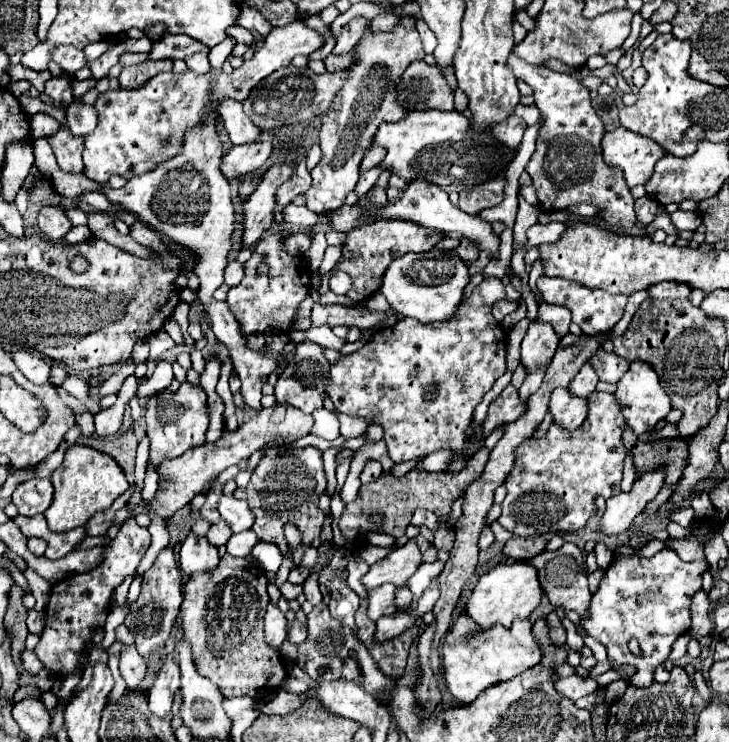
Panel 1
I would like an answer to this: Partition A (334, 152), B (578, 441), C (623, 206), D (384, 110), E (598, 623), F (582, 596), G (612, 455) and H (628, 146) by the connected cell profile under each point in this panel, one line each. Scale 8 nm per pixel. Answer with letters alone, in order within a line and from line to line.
A D
B G
C
E
F
H

